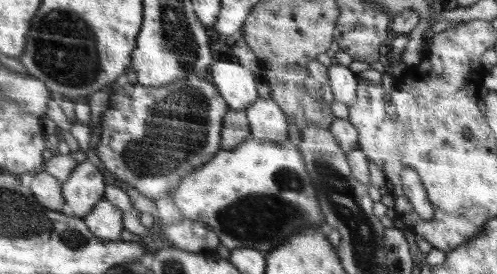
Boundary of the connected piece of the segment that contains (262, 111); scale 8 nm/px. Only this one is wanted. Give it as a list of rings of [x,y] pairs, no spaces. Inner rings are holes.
[[[258,97],[245,112],[251,126],[251,136],[255,139],[283,141],[287,138],[288,118],[273,99]]]

